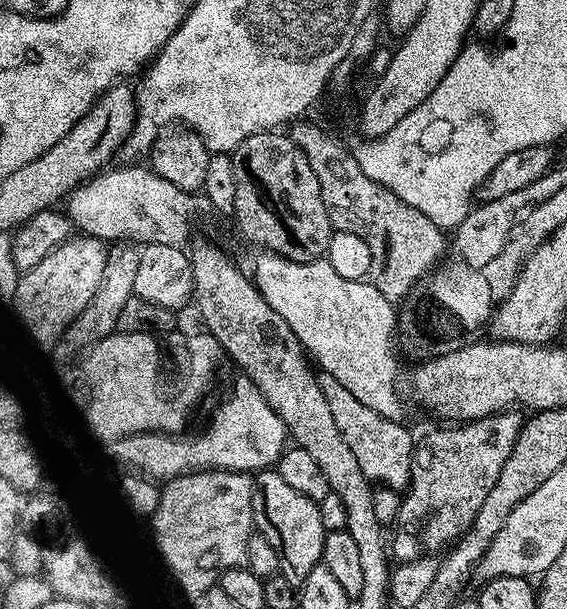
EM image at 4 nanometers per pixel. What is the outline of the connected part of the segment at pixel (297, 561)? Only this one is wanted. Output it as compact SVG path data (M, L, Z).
M265 469L258 478L258 506L262 511L262 518L268 521L270 529L276 533L275 541L282 555L282 562L288 566L297 579L303 580L309 572L321 565L324 557L324 535L320 507L310 496L302 496L291 484L282 480L279 469Z

